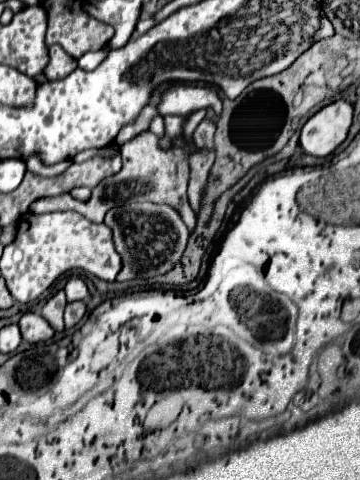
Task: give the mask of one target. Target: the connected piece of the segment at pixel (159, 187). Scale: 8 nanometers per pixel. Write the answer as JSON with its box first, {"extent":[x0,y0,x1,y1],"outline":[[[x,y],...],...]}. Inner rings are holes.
{"extent":[31,130,195,230],"outline":[[[145,130],[141,134],[137,134],[133,140],[125,142],[121,146],[123,150],[123,168],[113,174],[113,176],[107,176],[103,178],[93,190],[91,190],[91,198],[89,202],[79,202],[75,200],[73,196],[57,196],[57,198],[43,198],[43,200],[37,200],[31,204],[31,212],[49,212],[49,210],[79,210],[83,212],[83,216],[87,216],[91,222],[103,222],[103,216],[107,214],[107,210],[111,210],[113,206],[119,206],[115,200],[133,200],[133,202],[157,202],[157,204],[171,204],[181,216],[183,216],[183,222],[187,224],[189,230],[195,228],[195,212],[191,210],[189,206],[189,200],[187,200],[187,180],[189,180],[189,170],[187,170],[187,160],[183,158],[181,154],[181,148],[173,148],[171,152],[159,152],[159,144],[155,144],[157,136],[151,132],[151,130]],[[104,190],[115,190],[115,200],[111,200],[113,196],[103,196]]]}

